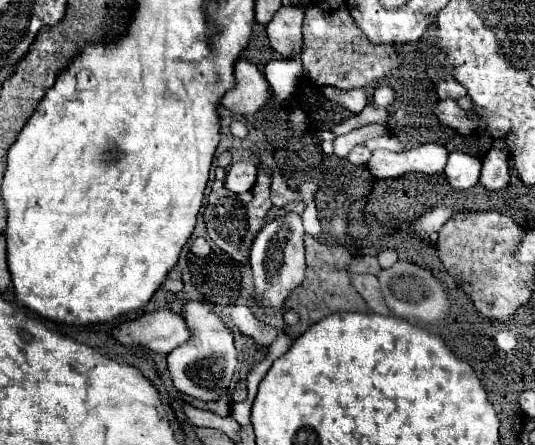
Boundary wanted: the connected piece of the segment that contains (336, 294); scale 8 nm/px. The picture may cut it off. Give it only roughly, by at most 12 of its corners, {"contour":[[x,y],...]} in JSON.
{"contour":[[306,245],[306,279],[284,311],[314,325],[338,311],[368,311],[350,281],[350,251]]}

